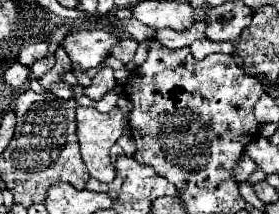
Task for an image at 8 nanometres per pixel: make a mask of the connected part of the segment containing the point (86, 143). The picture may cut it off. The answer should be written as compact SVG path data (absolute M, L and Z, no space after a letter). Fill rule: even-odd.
M77 107L77 137L91 177L103 183L115 179L115 167L109 159L109 149L123 135L125 125L127 109L113 107L107 113L99 113L93 107Z

